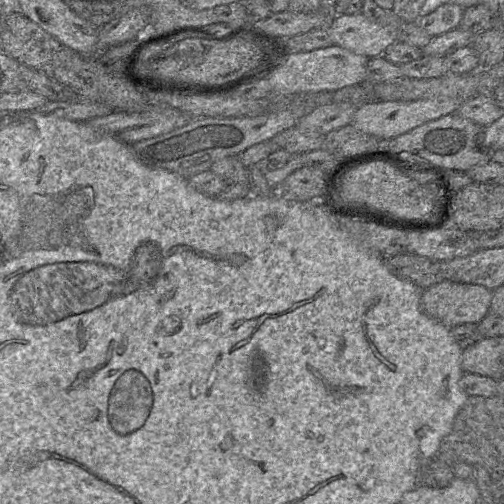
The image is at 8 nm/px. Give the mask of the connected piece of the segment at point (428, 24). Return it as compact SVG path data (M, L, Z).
M443 4L433 12L420 16L417 23L431 37L436 37L459 27L464 10L457 4Z

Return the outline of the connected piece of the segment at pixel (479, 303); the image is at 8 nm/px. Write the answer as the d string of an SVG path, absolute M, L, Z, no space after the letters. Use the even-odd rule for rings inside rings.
M443 280L422 290L421 310L447 328L465 323L478 324L490 312L492 291L484 286Z

